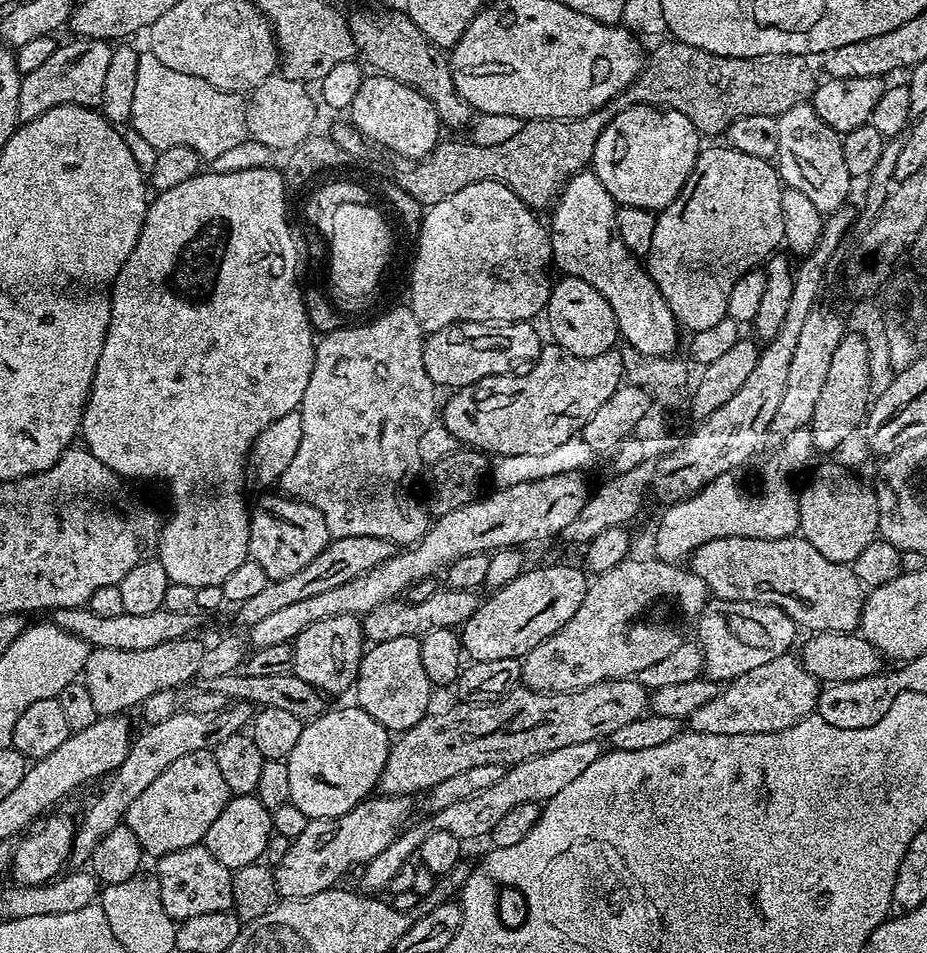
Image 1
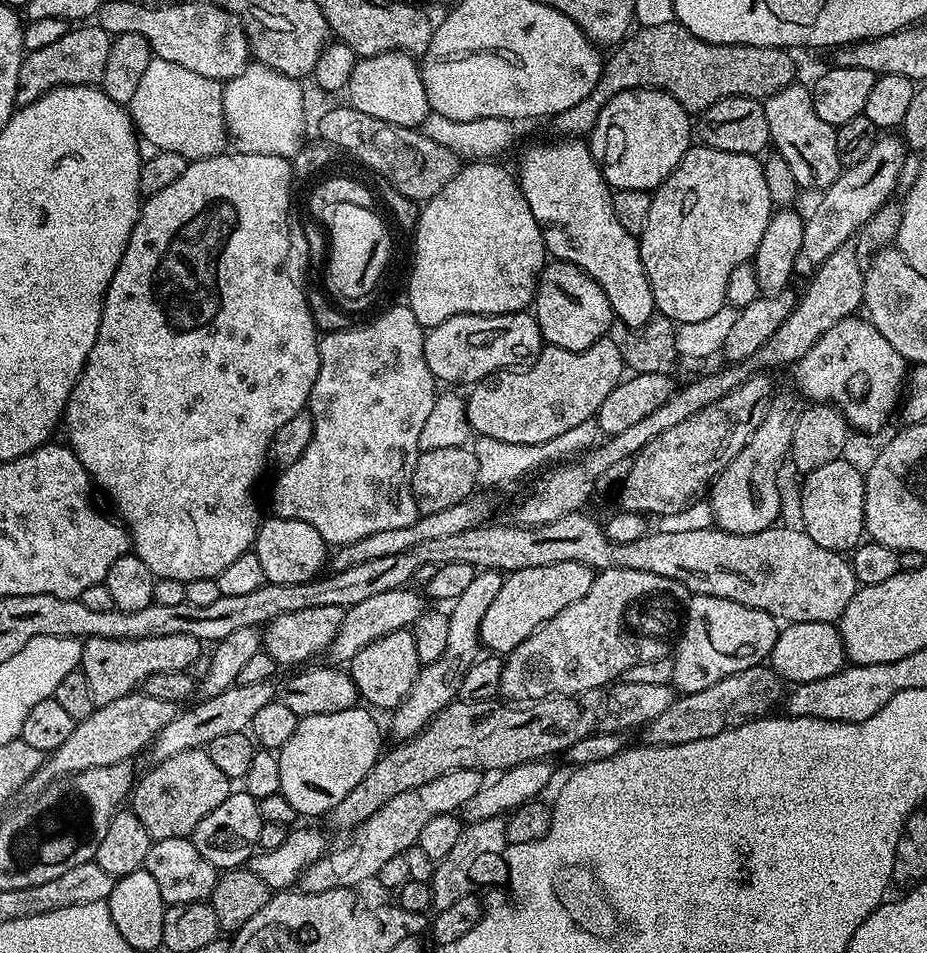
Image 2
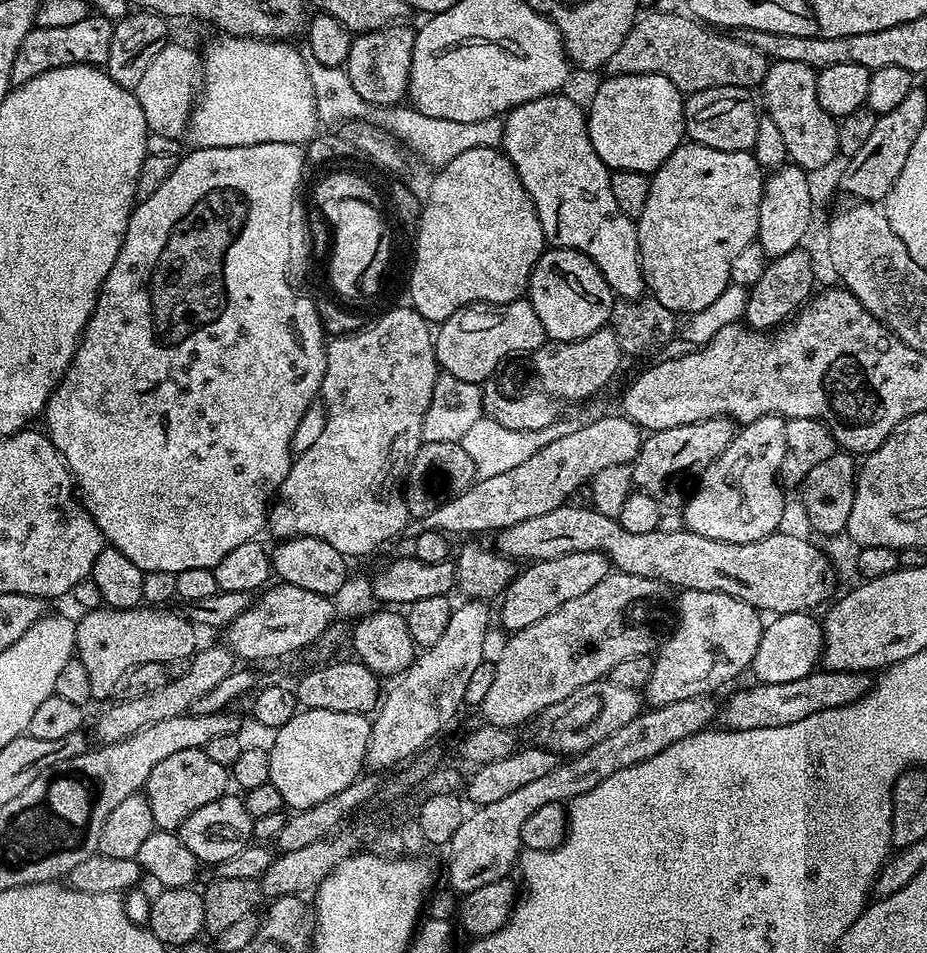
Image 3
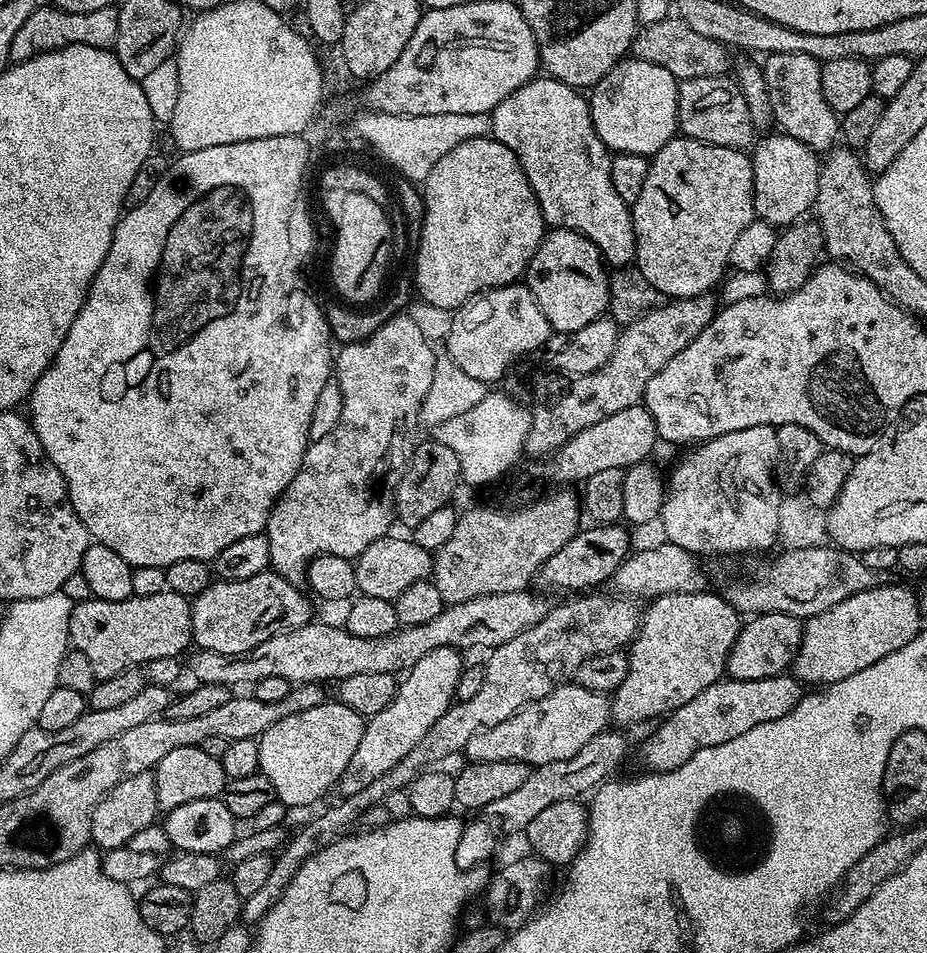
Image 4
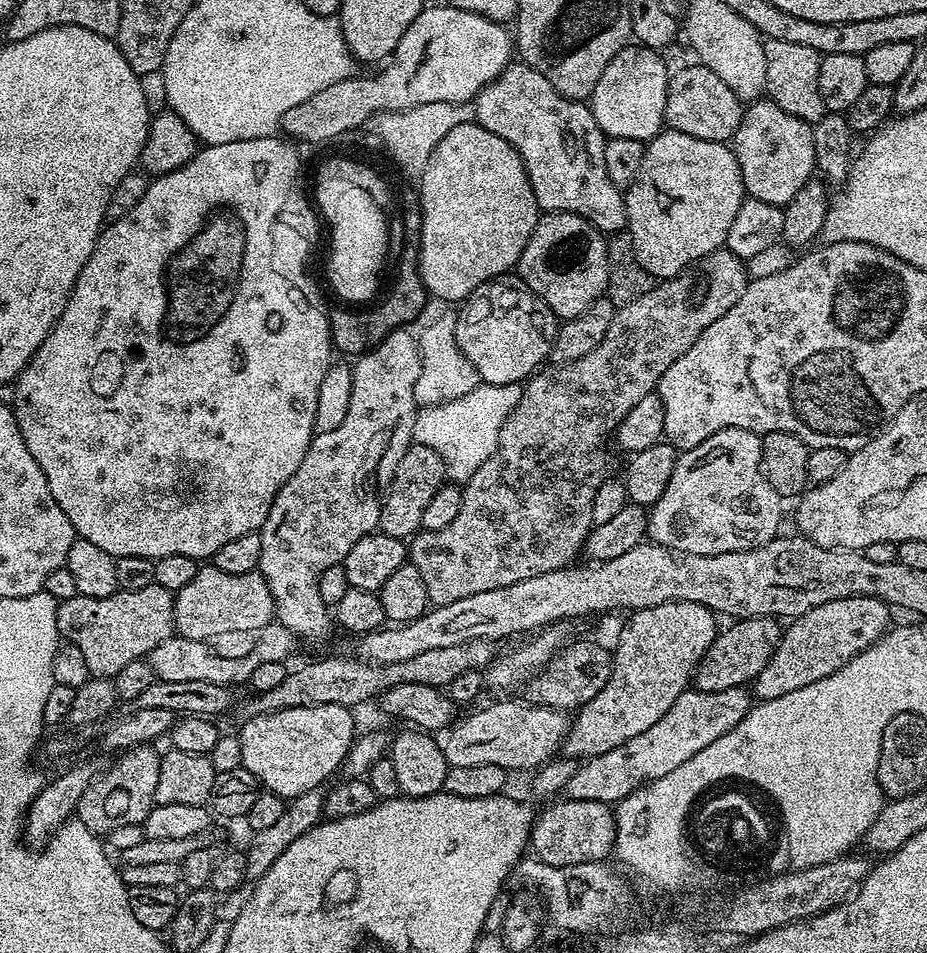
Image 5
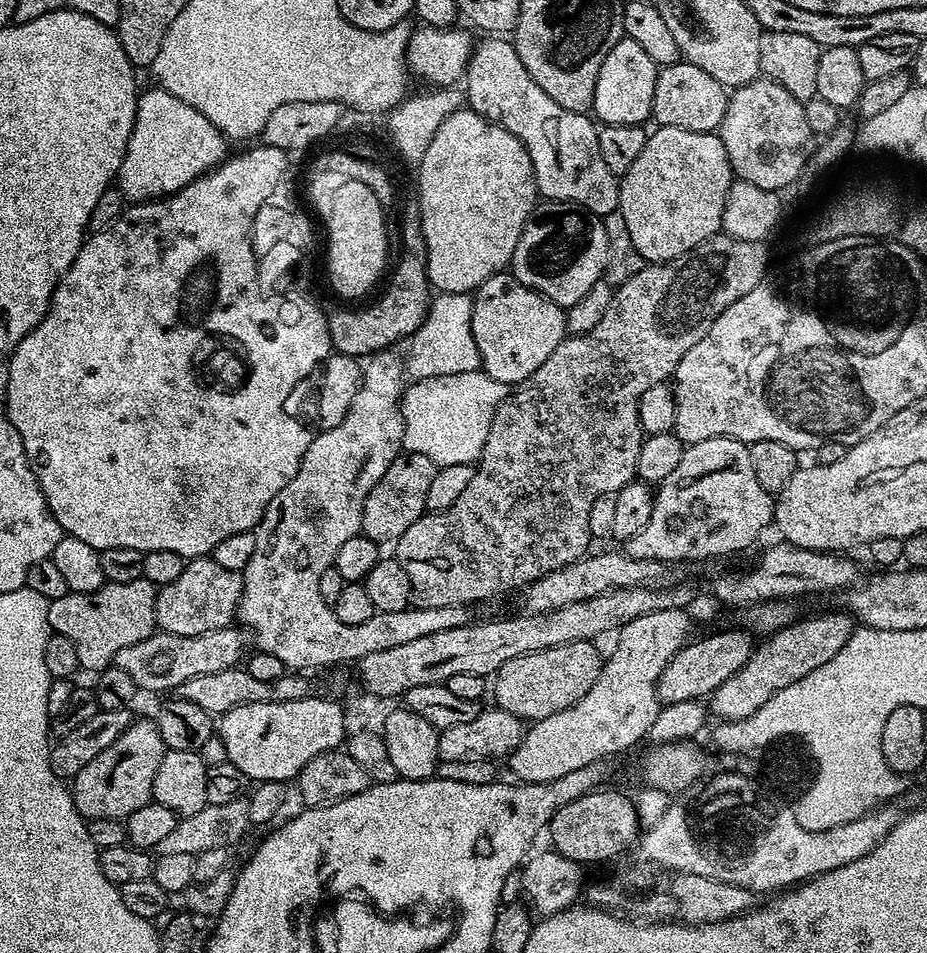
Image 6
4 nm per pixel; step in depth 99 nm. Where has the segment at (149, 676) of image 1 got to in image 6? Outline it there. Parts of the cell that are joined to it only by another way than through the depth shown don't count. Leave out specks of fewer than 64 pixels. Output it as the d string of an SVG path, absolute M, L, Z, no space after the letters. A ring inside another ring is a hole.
M141 578L134 582L105 582L93 592L68 592L49 603L48 627L74 645L85 673L100 674L113 667L118 650L126 650L126 646L134 646L134 642L142 642L157 631L157 591L157 585Z

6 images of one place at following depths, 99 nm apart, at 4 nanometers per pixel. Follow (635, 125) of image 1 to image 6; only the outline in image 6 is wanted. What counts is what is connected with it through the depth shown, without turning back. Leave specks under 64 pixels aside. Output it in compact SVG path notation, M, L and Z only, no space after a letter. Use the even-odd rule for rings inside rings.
M630 39L619 40L606 54L602 70L598 70L598 82L594 82L594 98L591 111L596 112L595 119L601 125L617 124L618 126L643 125L652 115L654 106L654 82L658 66L638 42Z

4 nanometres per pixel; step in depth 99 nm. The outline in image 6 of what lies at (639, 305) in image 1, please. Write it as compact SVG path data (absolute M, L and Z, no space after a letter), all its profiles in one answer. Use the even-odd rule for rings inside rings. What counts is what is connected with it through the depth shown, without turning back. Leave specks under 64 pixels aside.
M492 34L473 47L466 73L466 93L467 107L490 122L510 130L510 134L514 134L514 138L526 146L526 154L530 154L534 170L536 191L545 201L561 200L567 204L576 204L601 218L619 209L620 182L607 168L602 159L602 150L598 150L597 125L591 119L588 121L589 117L585 113L573 113L558 106L558 102L554 102L554 98L550 98L550 94L546 94L546 90L542 90L542 86L538 86L530 74L526 74L526 66L522 66L522 58L518 58L518 50L511 39Z

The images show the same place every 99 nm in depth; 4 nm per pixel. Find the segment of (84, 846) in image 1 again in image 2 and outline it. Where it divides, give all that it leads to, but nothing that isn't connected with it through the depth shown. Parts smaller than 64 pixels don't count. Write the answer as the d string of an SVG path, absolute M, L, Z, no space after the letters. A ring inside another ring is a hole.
M266 680L262 682L256 682L253 685L240 685L238 683L235 683L232 685L232 687L227 688L226 690L222 690L222 694L214 694L213 696L209 696L207 698L201 699L199 702L201 704L193 703L191 706L193 708L188 708L185 710L177 711L176 717L174 718L174 722L170 722L166 726L162 726L162 730L157 734L156 739L152 741L150 745L150 753L152 752L152 760L159 762L161 760L165 760L166 758L170 758L173 756L173 754L182 754L182 750L190 750L191 748L203 748L207 749L207 746L210 742L214 742L214 738L220 737L222 734L234 734L235 732L242 732L248 729L251 729L252 723L254 722L254 714L258 714L258 710L262 710L262 706L266 706L271 702L272 700L277 699L278 696L278 688L277 685L275 685L272 680Z

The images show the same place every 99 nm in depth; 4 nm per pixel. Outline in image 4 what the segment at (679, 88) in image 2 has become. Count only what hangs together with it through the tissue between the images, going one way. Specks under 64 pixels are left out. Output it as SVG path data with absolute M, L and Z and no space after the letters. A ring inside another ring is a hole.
M679 18L643 25L632 41L630 52L635 59L654 62L654 66L663 66L665 70L670 70L670 74L674 74L678 82L690 78L723 76L729 71L729 49L714 38L705 38L703 34L690 30L690 26L686 26L686 22Z

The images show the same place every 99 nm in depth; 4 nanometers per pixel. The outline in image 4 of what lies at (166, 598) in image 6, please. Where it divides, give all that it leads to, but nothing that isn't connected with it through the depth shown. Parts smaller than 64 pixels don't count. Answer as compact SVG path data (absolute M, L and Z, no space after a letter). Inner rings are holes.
M271 570L262 574L254 574L254 578L245 578L243 582L213 579L212 585L206 590L202 590L202 594L198 594L191 601L192 644L205 652L243 656L254 646L258 646L258 642L266 642L266 638L270 638L274 634L297 628L313 619L311 604L313 601L307 595L304 597L299 592L300 590L297 585L291 584L289 580Z

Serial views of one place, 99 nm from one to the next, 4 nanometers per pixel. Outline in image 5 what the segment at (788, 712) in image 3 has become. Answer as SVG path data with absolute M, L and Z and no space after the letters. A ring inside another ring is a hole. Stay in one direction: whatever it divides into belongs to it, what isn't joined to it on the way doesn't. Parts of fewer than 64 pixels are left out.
M693 687L683 692L678 702L674 702L674 706L670 706L670 710L666 710L666 714L662 714L662 718L658 718L650 730L630 738L630 742L622 742L622 746L614 746L614 750L606 754L587 757L577 767L574 778L566 782L564 792L567 799L602 802L609 806L619 804L643 784L670 774L670 770L694 758L698 750L706 750L710 742L734 730L734 726L746 718L753 703L747 687L730 690L698 690Z

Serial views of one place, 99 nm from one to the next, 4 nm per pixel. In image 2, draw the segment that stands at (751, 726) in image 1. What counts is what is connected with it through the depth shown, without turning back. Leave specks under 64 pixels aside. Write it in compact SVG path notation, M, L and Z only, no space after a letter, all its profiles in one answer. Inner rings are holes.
M756 664L738 674L722 678L722 682L714 682L714 686L706 686L706 690L677 695L670 710L658 714L654 722L644 725L642 735L648 744L657 744L663 748L682 746L682 742L698 742L698 738L714 738L714 734L722 734L722 730L767 717L779 700L781 703L780 687L782 681L776 671L770 666Z

